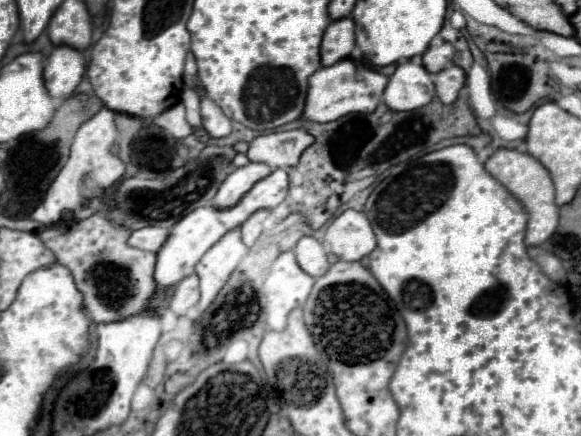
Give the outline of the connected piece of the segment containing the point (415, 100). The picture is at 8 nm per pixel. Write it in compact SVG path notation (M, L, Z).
M402 62L402 64L398 64L398 68L396 68L396 72L390 76L388 86L386 86L386 90L384 90L384 96L382 96L384 104L386 104L390 110L416 110L416 108L422 108L422 106L430 104L435 98L440 100L440 98L436 96L436 82L434 82L434 76L436 76L436 74L428 72L428 70L424 68L424 62L422 62L422 65L423 66L418 66L418 64L412 64L412 62Z

